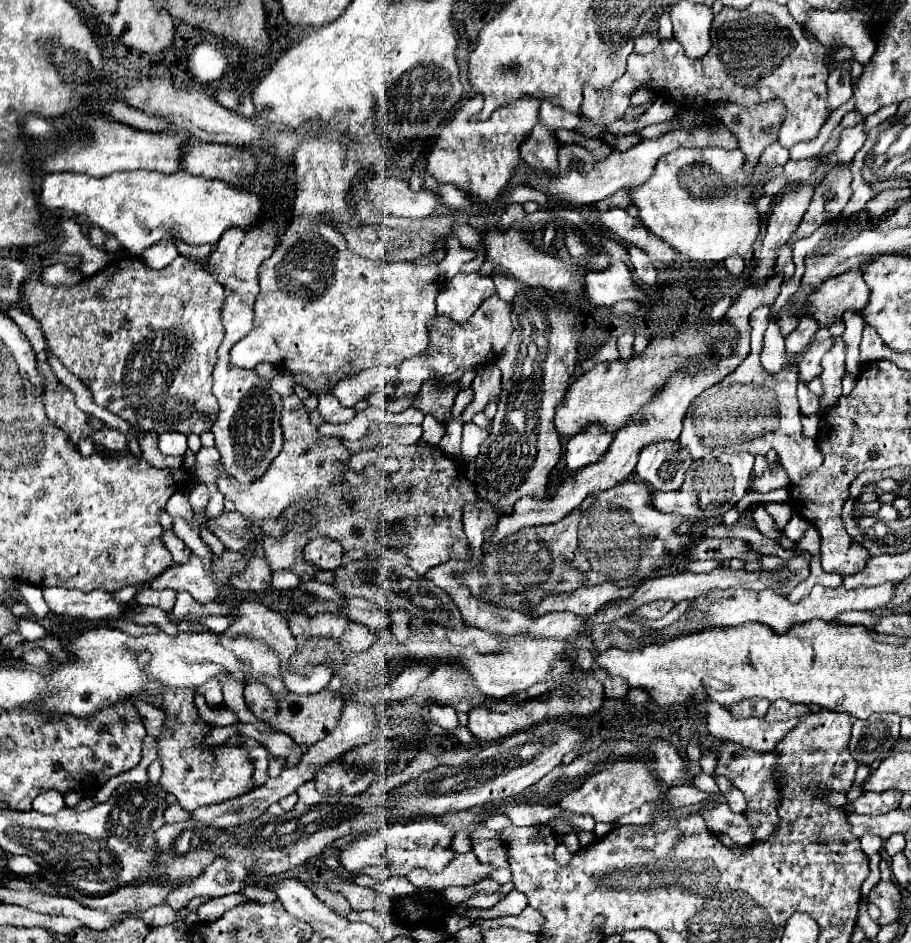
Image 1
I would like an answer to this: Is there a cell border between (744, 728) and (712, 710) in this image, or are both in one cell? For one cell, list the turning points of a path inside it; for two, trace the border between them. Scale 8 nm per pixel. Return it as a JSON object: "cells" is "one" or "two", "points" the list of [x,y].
{"cells":"one","points":[[727,724]]}

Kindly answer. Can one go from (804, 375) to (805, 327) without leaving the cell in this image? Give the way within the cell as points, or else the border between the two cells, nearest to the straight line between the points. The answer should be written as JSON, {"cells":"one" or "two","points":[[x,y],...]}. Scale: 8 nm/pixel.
{"cells":"two","points":[[797,363],[800,356],[802,356],[802,354],[807,350],[807,347],[811,344],[811,341],[814,339]]}

